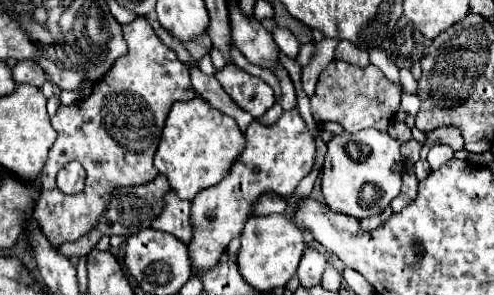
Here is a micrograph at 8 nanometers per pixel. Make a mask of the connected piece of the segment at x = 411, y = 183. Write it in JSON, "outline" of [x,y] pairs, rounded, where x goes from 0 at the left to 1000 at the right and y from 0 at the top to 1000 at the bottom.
{"outline":[[[824,559],[820,580],[816,580],[816,634],[812,634],[812,654],[791,681],[791,708],[796,722],[808,722],[816,702],[824,702],[828,688],[840,681],[840,661],[844,661],[844,600],[836,586],[836,566]]]}

